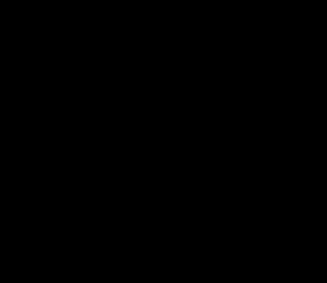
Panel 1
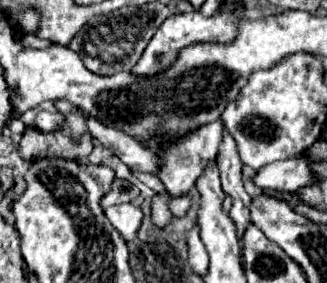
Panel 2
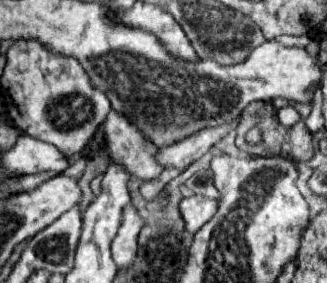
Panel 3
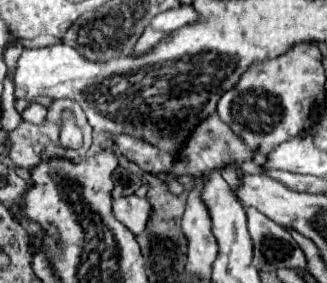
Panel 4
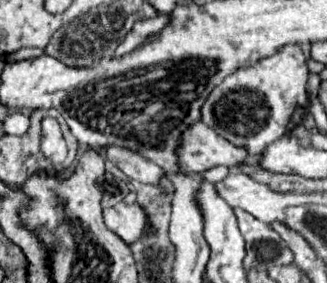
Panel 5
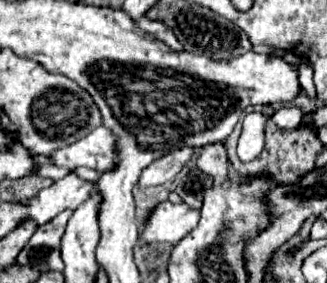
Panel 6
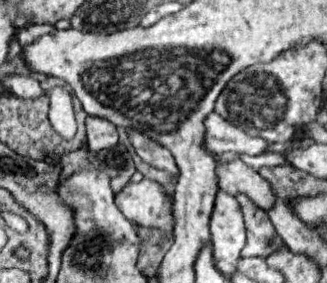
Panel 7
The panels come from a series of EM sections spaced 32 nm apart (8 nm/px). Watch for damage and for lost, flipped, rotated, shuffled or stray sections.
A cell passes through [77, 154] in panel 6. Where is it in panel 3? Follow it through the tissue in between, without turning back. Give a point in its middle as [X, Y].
[127, 145]

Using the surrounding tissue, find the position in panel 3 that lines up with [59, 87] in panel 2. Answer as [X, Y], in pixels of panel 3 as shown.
[272, 83]

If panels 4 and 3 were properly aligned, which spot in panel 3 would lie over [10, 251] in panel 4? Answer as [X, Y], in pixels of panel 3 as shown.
[316, 251]

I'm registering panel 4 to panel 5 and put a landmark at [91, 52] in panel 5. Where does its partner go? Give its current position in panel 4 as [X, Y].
[111, 43]

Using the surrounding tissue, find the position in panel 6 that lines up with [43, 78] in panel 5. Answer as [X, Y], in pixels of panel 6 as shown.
[258, 75]

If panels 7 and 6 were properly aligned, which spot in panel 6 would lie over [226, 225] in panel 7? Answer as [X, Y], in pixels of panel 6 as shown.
[82, 239]

